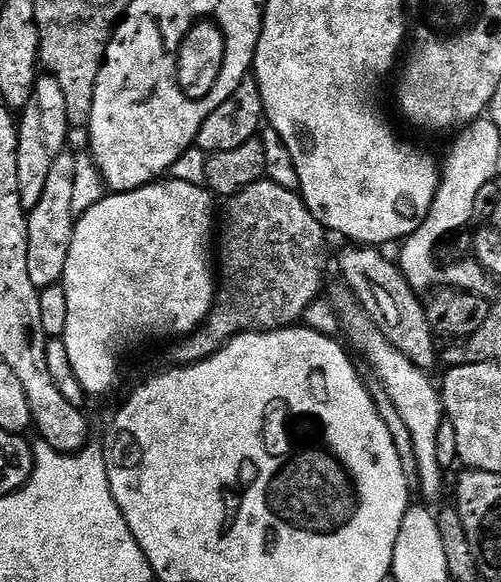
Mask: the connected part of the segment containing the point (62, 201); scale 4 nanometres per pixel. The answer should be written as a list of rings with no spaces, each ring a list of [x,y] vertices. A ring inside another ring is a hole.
[[[63,152],[56,156],[52,173],[40,196],[40,204],[28,212],[28,276],[32,284],[41,292],[49,286],[57,286],[64,276],[64,264],[68,264],[68,248],[72,248],[72,232],[76,216],[72,212],[72,195],[76,181],[76,157]]]

